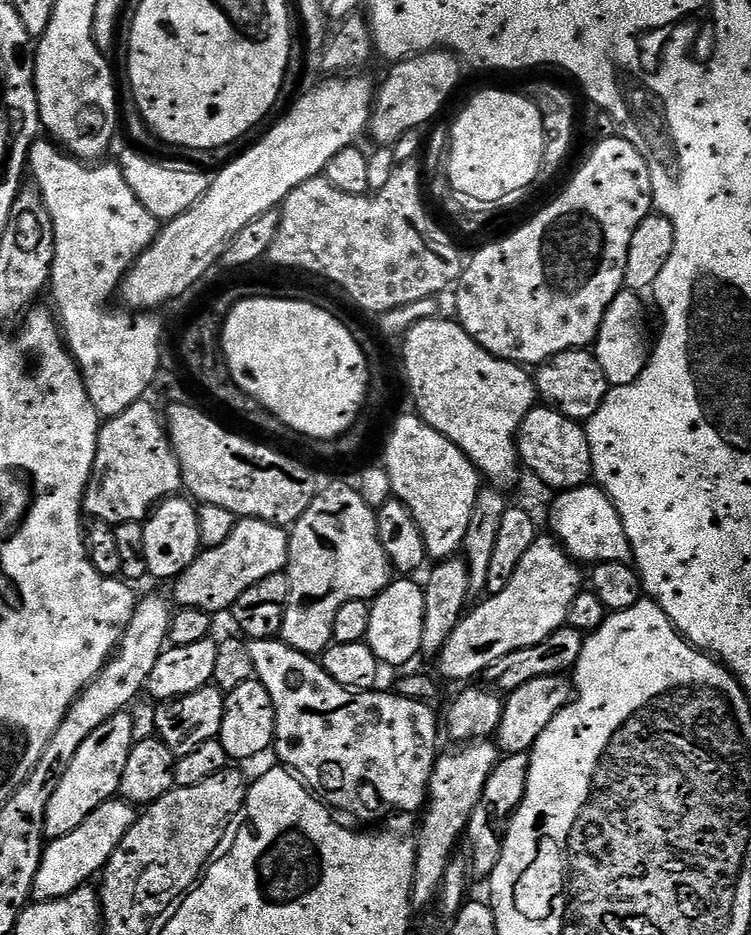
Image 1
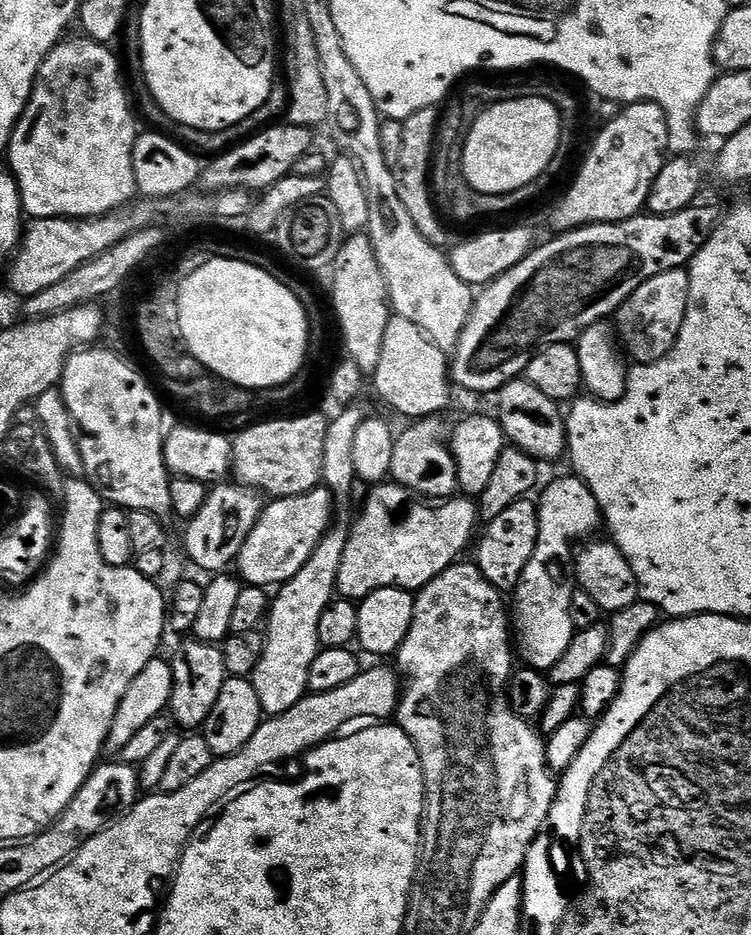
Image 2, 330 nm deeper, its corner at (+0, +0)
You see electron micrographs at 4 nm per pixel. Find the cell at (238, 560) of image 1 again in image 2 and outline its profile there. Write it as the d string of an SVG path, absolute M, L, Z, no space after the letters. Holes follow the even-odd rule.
M317 486L301 496L282 496L271 501L272 504L263 509L238 557L240 572L238 576L245 585L253 588L271 589L273 586L285 584L310 558L318 542L327 534L334 523L332 508L334 497L327 488Z

